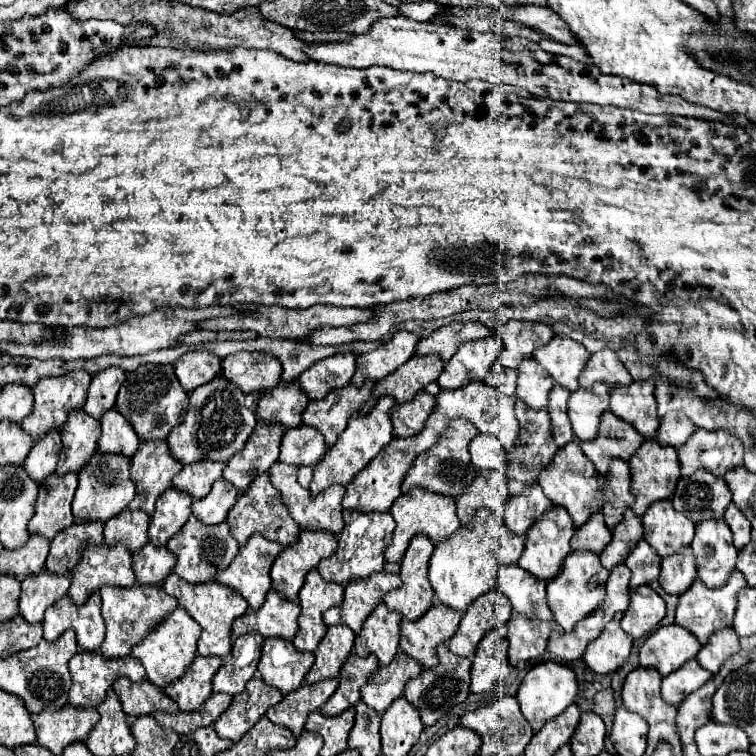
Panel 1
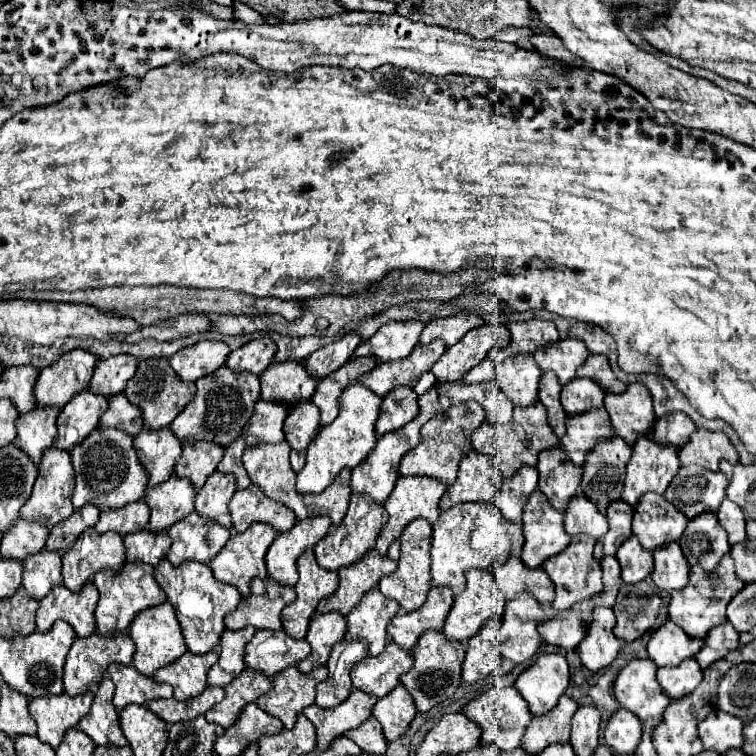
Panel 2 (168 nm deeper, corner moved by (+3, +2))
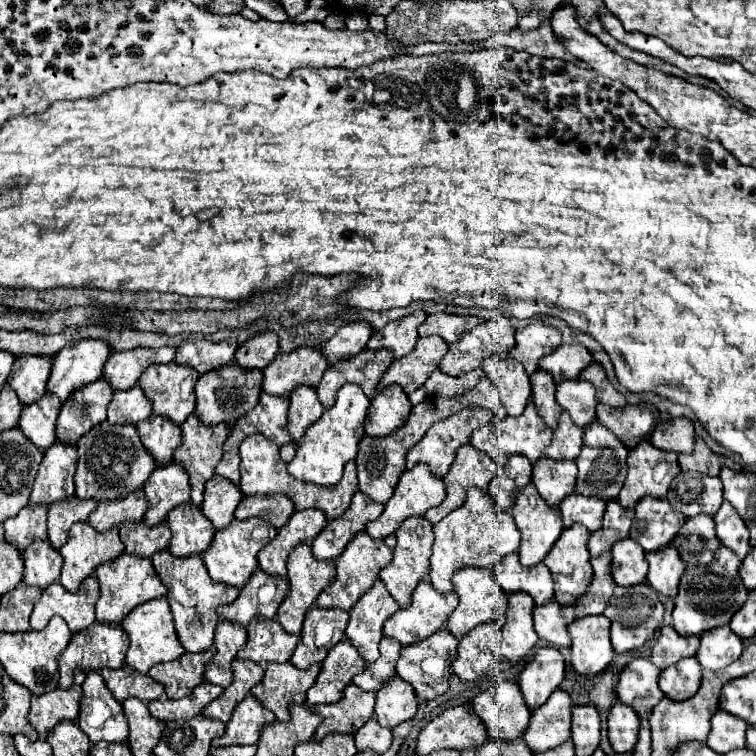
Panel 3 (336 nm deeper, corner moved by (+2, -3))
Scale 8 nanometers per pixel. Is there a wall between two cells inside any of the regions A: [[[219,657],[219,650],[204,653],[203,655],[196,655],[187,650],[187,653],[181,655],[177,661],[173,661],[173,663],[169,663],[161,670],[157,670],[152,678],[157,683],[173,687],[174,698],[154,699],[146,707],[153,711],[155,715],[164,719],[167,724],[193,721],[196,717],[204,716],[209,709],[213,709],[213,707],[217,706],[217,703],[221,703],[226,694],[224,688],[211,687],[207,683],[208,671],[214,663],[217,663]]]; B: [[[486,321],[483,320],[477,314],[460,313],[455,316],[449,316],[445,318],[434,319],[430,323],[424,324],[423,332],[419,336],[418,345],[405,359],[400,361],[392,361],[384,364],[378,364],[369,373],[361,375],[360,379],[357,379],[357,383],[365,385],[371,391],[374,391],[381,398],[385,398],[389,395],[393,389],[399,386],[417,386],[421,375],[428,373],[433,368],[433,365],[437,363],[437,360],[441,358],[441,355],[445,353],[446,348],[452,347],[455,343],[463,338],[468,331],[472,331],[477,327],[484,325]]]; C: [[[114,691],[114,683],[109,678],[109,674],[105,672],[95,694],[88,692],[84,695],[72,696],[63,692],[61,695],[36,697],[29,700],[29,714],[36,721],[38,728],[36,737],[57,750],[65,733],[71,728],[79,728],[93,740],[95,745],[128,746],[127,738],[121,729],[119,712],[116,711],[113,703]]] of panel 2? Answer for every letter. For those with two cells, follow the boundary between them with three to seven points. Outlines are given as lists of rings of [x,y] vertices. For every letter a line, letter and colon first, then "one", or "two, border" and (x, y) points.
A: two, border (208, 686), (197, 696), (185, 700), (174, 698)
B: two, border (418, 344), (426, 344), (431, 340), (440, 339), (446, 347)
C: two, border (94, 694), (90, 710), (78, 723), (78, 727)

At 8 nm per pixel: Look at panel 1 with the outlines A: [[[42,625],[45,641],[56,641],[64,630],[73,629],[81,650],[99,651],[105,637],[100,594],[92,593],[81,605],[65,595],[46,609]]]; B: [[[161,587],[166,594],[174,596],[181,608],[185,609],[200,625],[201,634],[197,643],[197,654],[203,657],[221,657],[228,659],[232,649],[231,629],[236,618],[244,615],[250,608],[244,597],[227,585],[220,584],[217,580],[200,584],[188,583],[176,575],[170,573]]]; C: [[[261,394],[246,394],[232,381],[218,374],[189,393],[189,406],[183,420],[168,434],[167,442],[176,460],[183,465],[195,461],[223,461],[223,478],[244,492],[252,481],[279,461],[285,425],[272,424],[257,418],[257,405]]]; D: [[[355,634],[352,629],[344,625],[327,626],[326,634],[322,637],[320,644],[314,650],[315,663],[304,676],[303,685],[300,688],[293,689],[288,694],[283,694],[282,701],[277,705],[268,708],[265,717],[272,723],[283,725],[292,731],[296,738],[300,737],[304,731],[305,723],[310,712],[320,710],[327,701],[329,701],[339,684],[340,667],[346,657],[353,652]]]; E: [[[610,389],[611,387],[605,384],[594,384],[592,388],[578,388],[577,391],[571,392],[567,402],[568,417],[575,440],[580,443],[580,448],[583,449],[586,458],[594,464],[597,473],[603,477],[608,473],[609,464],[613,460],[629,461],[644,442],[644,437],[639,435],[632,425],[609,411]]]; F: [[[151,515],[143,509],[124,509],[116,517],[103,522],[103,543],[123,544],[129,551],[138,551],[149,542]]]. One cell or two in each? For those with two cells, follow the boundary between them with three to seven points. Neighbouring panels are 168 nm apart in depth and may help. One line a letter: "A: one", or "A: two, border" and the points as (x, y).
A: one
B: one
C: two, border (258, 419), (240, 450), (235, 452), (225, 462)
D: two, border (336, 678), (330, 676), (312, 684), (303, 684)
E: two, border (608, 410), (599, 418), (595, 436), (590, 440), (583, 440), (580, 443)
F: one

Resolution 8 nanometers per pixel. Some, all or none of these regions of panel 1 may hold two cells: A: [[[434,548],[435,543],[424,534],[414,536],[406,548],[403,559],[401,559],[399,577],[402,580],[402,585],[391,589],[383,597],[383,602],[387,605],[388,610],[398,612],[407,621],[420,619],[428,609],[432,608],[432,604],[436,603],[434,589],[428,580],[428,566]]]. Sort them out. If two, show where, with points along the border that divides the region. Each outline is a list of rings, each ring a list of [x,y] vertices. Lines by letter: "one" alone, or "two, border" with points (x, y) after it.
A: one

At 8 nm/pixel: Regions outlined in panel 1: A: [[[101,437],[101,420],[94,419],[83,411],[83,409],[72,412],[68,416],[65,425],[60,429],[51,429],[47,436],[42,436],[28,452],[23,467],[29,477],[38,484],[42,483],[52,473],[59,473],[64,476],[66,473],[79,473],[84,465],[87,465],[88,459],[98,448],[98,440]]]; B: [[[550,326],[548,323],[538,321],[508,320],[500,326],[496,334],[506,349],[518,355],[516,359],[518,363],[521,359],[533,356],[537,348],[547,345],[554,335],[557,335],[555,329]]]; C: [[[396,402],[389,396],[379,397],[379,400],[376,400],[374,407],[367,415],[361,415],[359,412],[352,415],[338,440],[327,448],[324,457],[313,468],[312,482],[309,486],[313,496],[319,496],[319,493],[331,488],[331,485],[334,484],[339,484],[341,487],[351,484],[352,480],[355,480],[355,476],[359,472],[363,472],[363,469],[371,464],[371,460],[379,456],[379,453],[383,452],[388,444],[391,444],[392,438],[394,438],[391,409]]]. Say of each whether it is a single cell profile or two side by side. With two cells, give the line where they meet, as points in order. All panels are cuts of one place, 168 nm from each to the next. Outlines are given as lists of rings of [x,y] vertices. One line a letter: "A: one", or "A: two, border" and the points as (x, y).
A: two, border (59, 429), (61, 449), (58, 454), (55, 471)
B: one
C: one

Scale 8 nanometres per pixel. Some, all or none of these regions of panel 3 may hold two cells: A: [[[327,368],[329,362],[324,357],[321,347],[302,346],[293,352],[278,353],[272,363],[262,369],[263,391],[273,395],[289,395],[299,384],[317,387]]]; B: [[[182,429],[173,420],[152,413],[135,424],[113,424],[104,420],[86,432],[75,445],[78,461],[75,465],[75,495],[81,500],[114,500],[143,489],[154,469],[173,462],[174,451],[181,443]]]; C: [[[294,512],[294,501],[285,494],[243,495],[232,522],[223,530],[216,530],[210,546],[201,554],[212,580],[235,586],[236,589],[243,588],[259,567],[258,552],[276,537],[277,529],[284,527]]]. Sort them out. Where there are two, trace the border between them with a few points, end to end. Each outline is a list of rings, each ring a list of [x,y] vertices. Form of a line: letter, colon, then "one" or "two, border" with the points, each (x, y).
A: one
B: two, border (136, 425), (135, 428), (142, 445), (157, 464)
C: two, border (234, 517), (240, 520), (256, 516), (269, 521), (276, 529)

